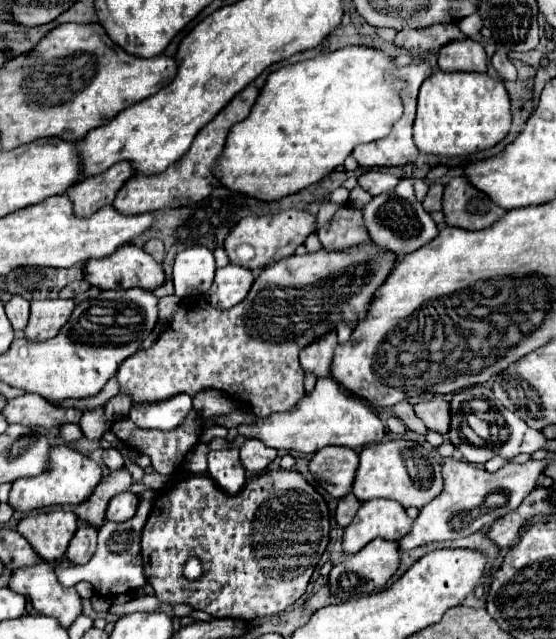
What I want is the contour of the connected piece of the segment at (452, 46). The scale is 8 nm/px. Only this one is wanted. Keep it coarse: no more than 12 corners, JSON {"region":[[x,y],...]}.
{"region":[[474,39],[438,51],[442,71],[484,73],[488,57]]}

